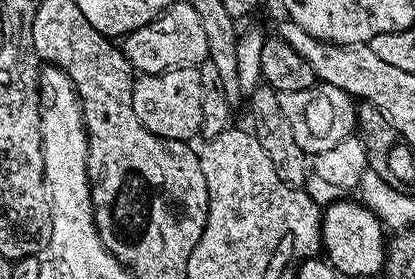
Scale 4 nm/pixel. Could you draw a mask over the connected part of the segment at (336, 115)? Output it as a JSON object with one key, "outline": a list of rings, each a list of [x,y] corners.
{"outline":[[[318,82],[307,90],[280,92],[278,98],[283,116],[287,118],[292,133],[295,134],[296,145],[310,157],[331,150],[337,143],[352,137],[358,127],[358,101],[339,86]]]}

